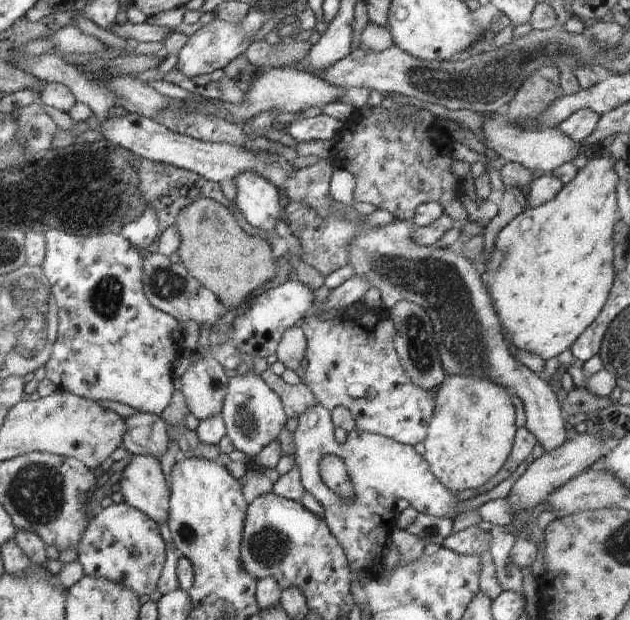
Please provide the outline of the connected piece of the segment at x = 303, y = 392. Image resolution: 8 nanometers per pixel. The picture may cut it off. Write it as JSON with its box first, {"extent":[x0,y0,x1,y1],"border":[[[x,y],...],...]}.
{"extent":[259,367,319,418],"border":[[[270,367],[259,375],[268,387],[281,399],[287,417],[299,418],[304,411],[319,403],[306,384],[288,385]]]}

